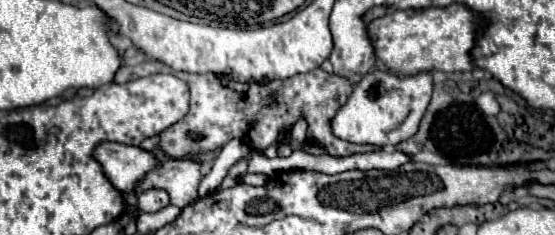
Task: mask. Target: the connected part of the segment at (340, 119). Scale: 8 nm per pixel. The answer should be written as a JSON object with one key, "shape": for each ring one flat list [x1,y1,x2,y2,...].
{"shape":[[388,70,366,74,358,84,354,84,354,92,348,102,332,120,332,132,334,136,356,144,398,144,416,134,430,98,432,76,428,72,420,72,416,76,402,76]]}

